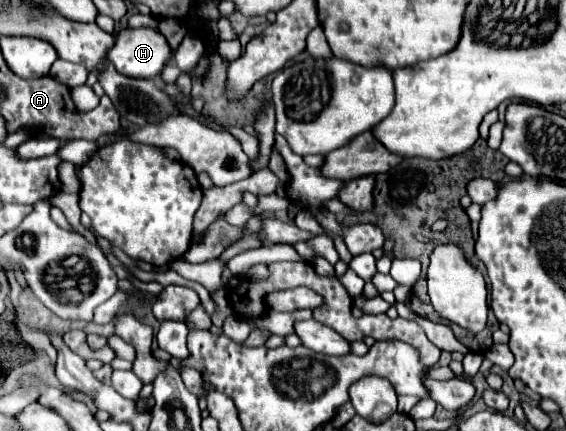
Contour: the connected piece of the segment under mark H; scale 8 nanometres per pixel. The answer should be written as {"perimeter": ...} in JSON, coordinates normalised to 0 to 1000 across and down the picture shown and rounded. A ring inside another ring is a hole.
{"perimeter":[[[223,63],[208,72],[187,132],[208,169],[240,183],[272,183],[290,160],[304,118],[283,72]]]}

